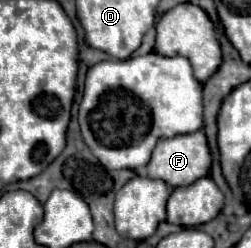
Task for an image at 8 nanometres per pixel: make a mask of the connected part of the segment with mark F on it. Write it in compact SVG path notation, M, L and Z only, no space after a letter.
M195 131L187 135L175 135L171 139L159 139L157 147L153 149L151 161L147 165L147 175L165 181L171 187L179 187L205 177L209 173L209 167L211 167L211 155L209 155L205 133Z

